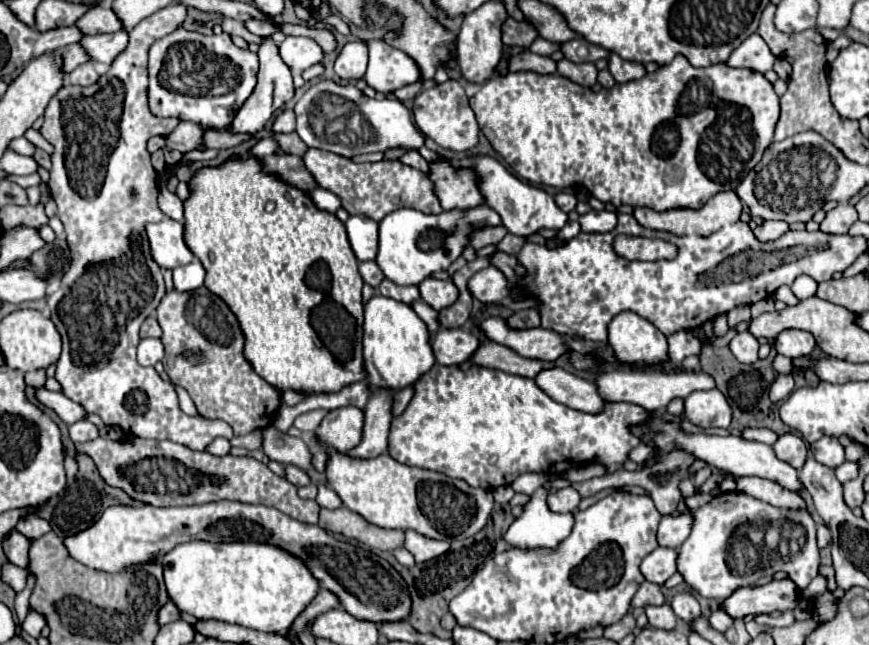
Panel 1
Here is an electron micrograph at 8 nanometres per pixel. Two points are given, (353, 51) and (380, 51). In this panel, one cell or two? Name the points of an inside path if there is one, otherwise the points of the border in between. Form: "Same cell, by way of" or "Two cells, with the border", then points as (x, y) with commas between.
Two cells, with the border (363, 78), (364, 74), (366, 73), (369, 62), (369, 50), (368, 45), (365, 42)

